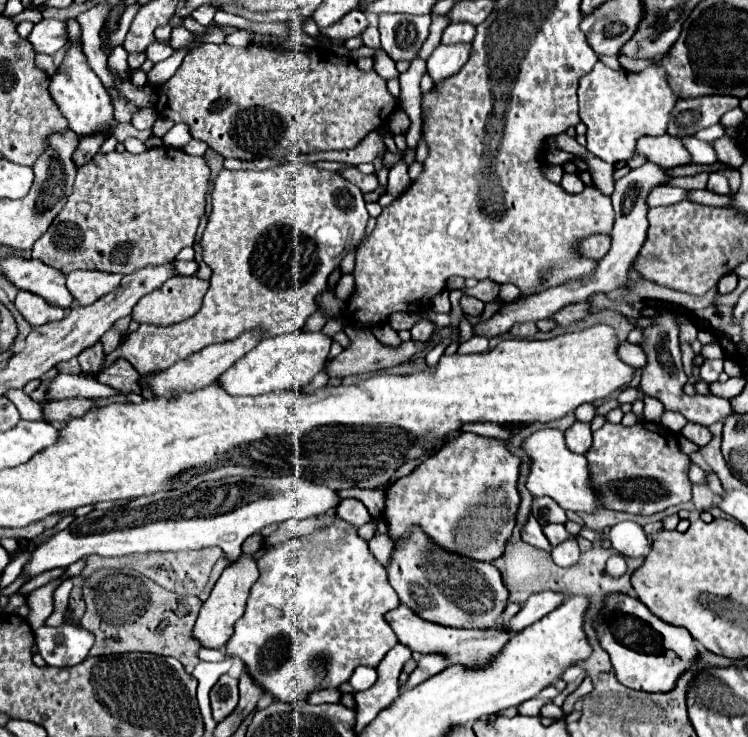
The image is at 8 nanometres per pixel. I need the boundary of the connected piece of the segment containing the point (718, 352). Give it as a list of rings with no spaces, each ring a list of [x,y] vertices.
[[[717,341],[712,344],[704,345],[700,355],[705,359],[724,359],[724,353]]]

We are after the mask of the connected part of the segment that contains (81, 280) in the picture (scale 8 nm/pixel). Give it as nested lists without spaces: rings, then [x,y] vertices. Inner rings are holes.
[[[76,270],[68,274],[66,286],[70,294],[78,300],[78,304],[88,306],[102,298],[104,294],[112,292],[120,284],[120,274],[106,274],[96,270]]]

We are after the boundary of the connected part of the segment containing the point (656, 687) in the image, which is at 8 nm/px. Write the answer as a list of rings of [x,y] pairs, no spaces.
[[[626,594],[608,598],[606,608],[596,620],[596,632],[602,648],[610,654],[618,680],[632,690],[670,692],[676,680],[688,672],[692,662],[700,656],[700,646],[686,628],[660,620],[638,598]]]

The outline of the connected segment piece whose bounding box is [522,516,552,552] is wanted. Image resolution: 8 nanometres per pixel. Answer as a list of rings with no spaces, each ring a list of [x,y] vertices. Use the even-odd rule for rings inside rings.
[[[532,516],[528,518],[528,522],[526,522],[524,528],[522,528],[522,540],[528,542],[528,544],[532,544],[534,548],[540,548],[540,550],[544,550],[544,552],[552,552],[552,546],[550,546],[550,542],[548,542],[548,538],[544,536],[542,526],[540,526]]]

